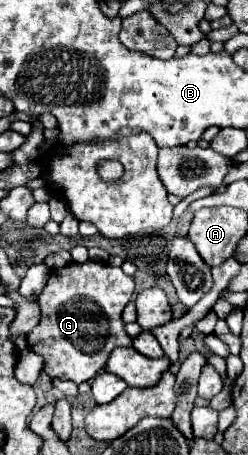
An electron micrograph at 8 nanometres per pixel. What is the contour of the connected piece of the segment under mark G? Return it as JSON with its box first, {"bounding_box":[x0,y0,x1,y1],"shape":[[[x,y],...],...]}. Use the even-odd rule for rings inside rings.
{"bounding_box":[28,262,134,382],"shape":[[[84,262],[52,270],[40,296],[40,322],[28,334],[28,346],[32,352],[44,358],[44,372],[56,380],[88,382],[102,372],[108,354],[116,346],[132,344],[132,338],[124,330],[120,318],[124,306],[134,292],[134,280],[122,272],[100,262]],[[110,326],[110,332],[108,332]]]}

